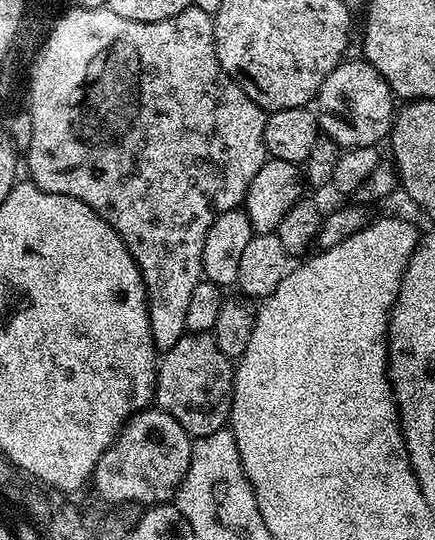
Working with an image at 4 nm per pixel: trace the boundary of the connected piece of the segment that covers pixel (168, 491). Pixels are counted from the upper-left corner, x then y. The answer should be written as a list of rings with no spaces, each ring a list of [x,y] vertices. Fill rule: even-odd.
[[[159,408],[139,410],[98,460],[90,479],[96,485],[97,499],[104,504],[134,502],[144,508],[171,503],[190,468],[192,444],[193,439],[172,414]]]

